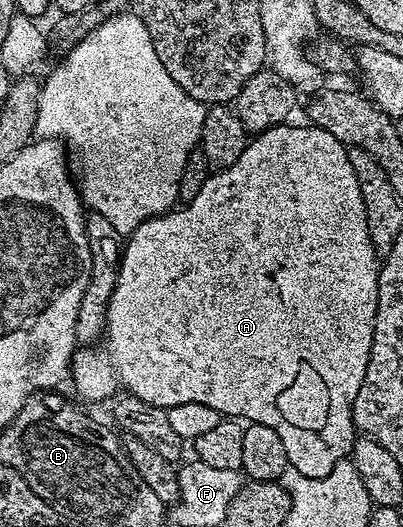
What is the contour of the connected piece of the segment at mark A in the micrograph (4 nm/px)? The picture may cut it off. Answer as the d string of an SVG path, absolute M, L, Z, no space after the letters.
M284 122L278 128L270 128L268 132L258 133L248 143L246 150L241 154L241 158L237 158L237 162L233 162L233 166L220 168L214 174L208 175L207 180L201 186L201 190L197 190L197 194L192 200L186 201L182 206L176 207L172 211L163 213L162 216L155 216L153 219L145 221L141 226L137 226L137 230L133 230L130 236L126 237L121 248L119 272L115 275L115 287L111 289L111 296L107 299L105 339L102 341L102 344L104 343L103 349L100 352L76 351L71 362L69 376L72 381L75 379L75 392L83 400L109 399L108 401L110 401L120 391L120 389L118 390L120 384L124 393L141 398L141 402L147 402L158 408L169 409L173 406L181 406L183 402L199 402L201 406L213 406L213 410L217 410L224 417L242 418L244 421L253 424L269 426L269 430L277 430L281 443L285 445L285 454L290 467L295 468L301 474L305 474L305 478L325 478L325 474L329 474L333 470L333 466L337 466L337 462L350 457L351 449L355 447L357 429L351 411L353 410L353 402L357 398L357 390L361 390L361 382L365 378L365 370L369 366L369 358L371 357L381 260L380 257L375 255L375 248L371 245L369 226L365 222L365 202L361 202L361 186L357 186L357 174L353 174L353 166L347 157L345 145L337 138L333 138L333 134L329 134L320 128L314 126L290 128L289 125L290 123Z

